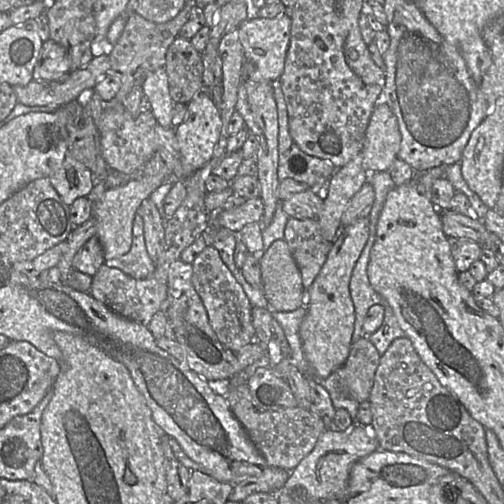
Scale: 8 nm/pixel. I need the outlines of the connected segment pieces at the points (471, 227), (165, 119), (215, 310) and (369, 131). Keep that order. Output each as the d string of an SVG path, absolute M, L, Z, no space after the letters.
M451 209L440 211L442 229L447 237L469 238L482 244L487 232L482 220Z
M165 66L151 72L145 79L142 88L148 99L149 110L158 124L164 128L172 128L174 102L169 93Z
M208 245L193 261L192 283L206 308L209 323L217 340L232 352L255 341L256 330L252 323L252 306L242 286L228 266L222 261L216 248Z
M379 101L365 131L362 166L369 173L388 172L397 158L401 134L398 121L389 106Z

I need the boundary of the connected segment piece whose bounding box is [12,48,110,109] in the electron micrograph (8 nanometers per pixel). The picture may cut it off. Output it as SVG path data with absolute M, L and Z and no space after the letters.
M102 48L98 55L84 67L73 70L68 76L56 81L36 81L31 80L27 85L13 86L17 101L26 106L48 106L54 109L65 106L74 100L81 100L87 94L93 92L98 82L110 72L110 58L108 48Z

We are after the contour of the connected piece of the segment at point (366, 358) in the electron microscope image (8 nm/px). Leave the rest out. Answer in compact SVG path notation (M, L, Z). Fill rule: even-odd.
M367 337L354 342L345 363L337 370L343 393L358 403L367 401L380 358L379 352Z

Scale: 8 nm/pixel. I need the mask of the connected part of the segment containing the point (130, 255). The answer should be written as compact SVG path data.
M138 212L133 221L130 250L119 258L106 260L104 264L117 268L137 280L146 279L153 274L155 263L147 252L143 218Z

